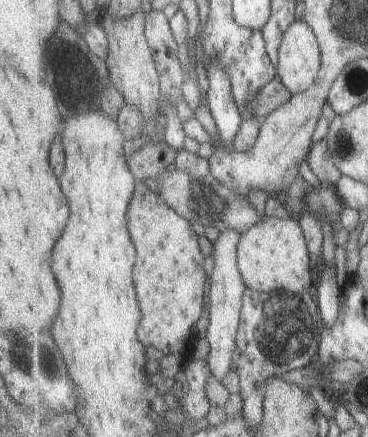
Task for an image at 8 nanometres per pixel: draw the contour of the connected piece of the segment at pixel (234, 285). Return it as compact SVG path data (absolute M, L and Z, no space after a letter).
M228 229L221 233L214 244L215 267L210 275L211 309L207 337L211 345L210 366L214 375L221 381L224 381L235 363L235 349L238 348L238 337L243 323L245 296L250 288L240 266L240 243L243 236L244 234L238 229Z

